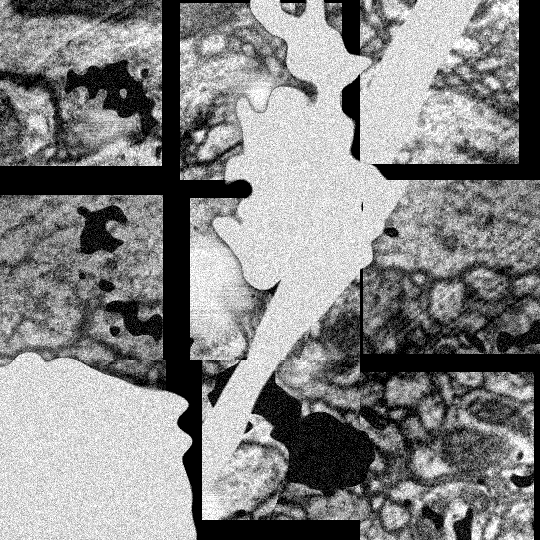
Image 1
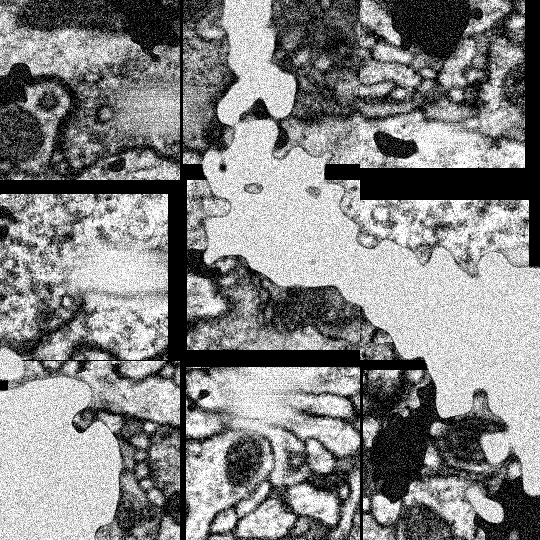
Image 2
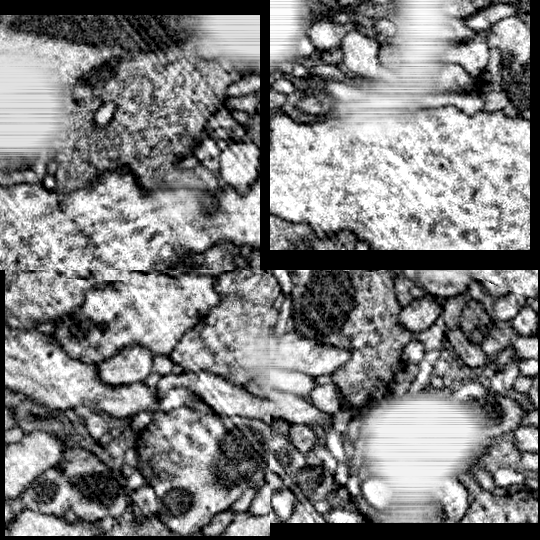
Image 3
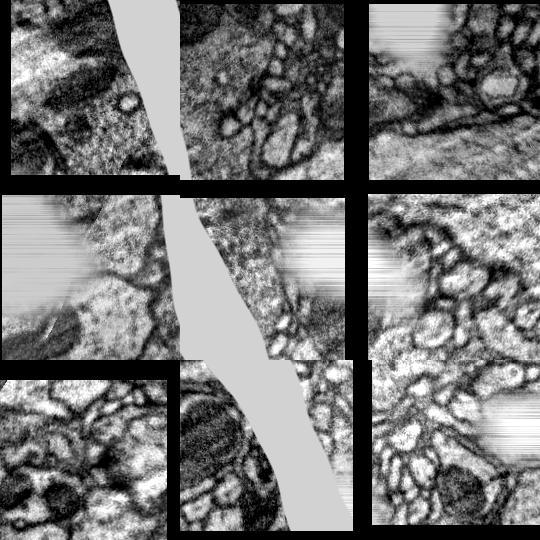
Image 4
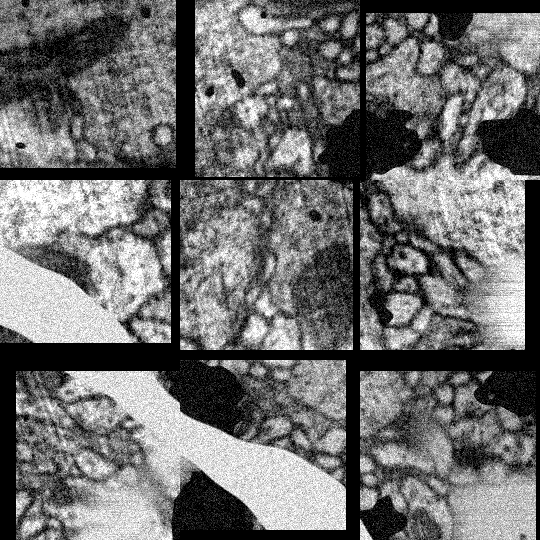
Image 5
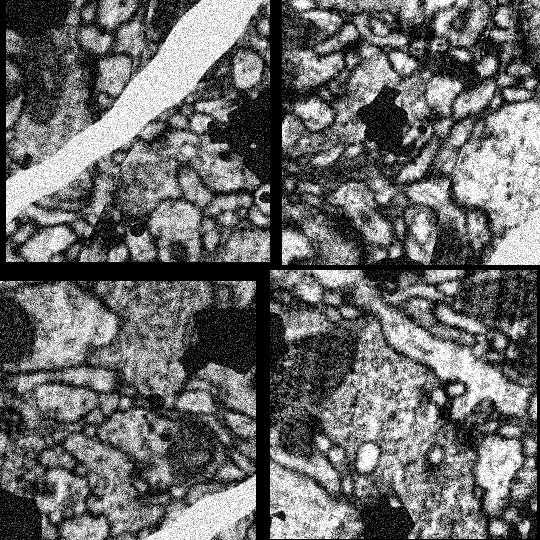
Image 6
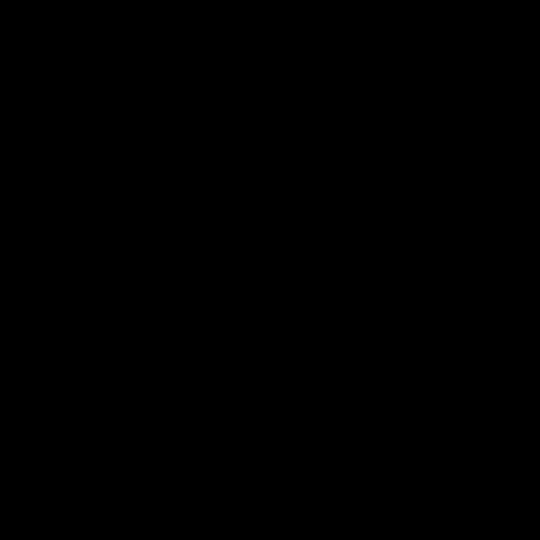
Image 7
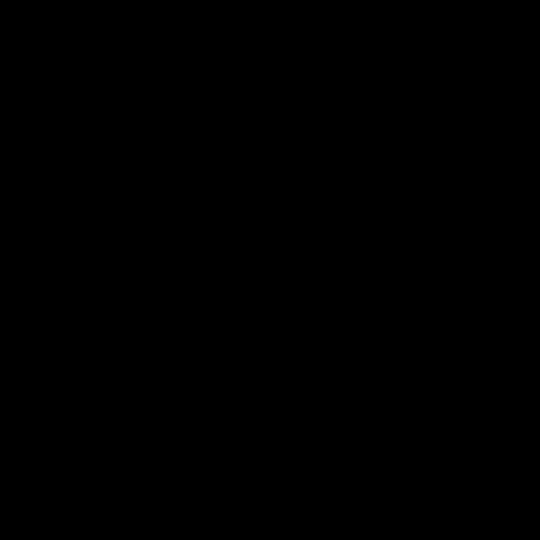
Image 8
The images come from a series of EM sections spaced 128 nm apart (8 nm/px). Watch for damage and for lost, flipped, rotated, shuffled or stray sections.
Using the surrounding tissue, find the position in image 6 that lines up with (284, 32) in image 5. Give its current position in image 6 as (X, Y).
(497, 332)

